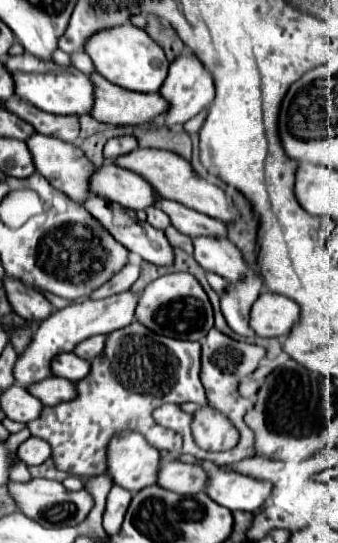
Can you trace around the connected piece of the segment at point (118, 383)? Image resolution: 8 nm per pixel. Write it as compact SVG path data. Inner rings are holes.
M131 324L123 330L117 330L109 336L107 348L101 356L91 360L91 372L87 378L77 382L77 392L79 396L71 402L57 404L57 406L47 406L41 412L41 418L33 420L27 424L31 436L37 436L45 442L49 442L53 450L53 460L59 470L65 470L75 476L99 476L103 474L105 468L105 446L109 438L121 430L135 430L141 432L151 446L157 450L169 450L169 452L179 452L183 446L183 440L177 432L169 432L161 426L157 426L151 418L153 408L161 406L163 402L169 400L191 400L201 404L201 410L195 414L195 442L203 450L227 450L237 444L237 430L231 426L231 422L221 414L215 412L207 406L205 390L199 380L199 368L201 368L201 344L199 342L183 342L183 340L173 340L167 336L157 336L155 332L147 330L141 324Z

